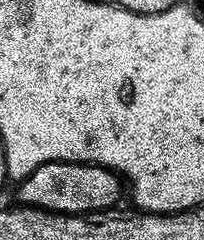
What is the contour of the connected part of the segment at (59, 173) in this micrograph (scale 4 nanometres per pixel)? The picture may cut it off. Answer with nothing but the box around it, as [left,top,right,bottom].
[17,160,123,216]

